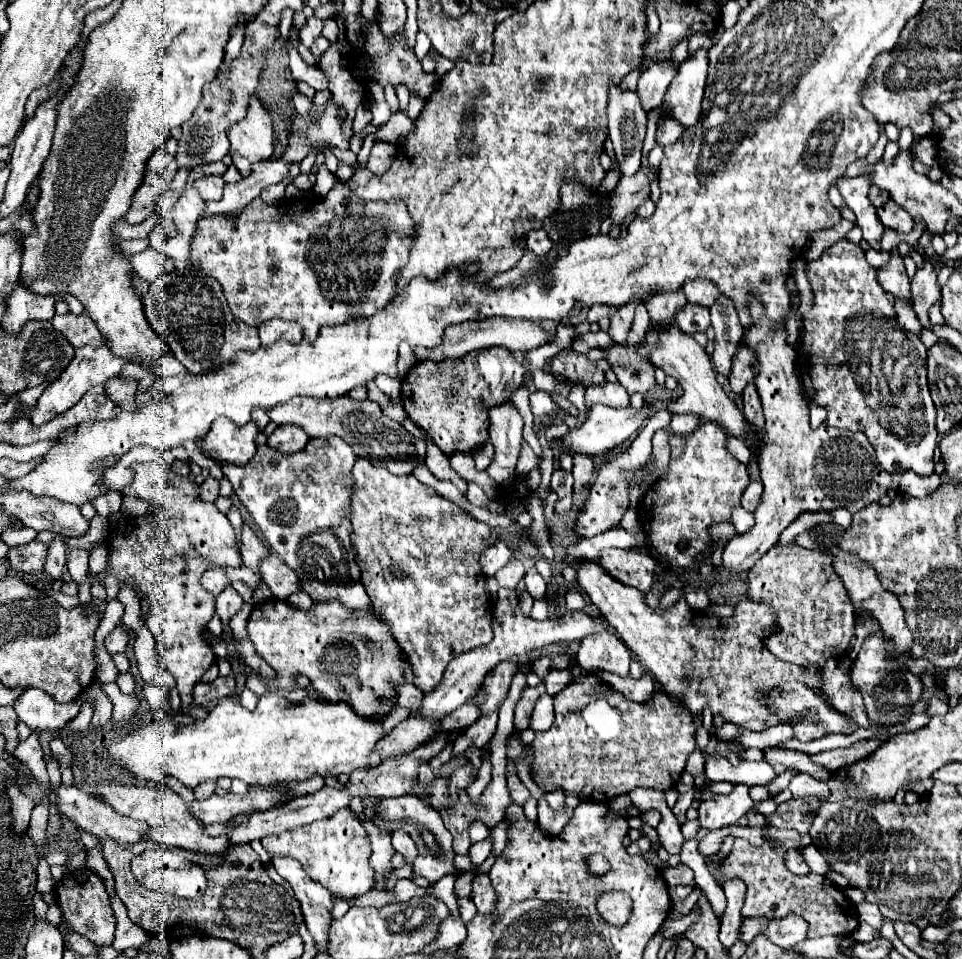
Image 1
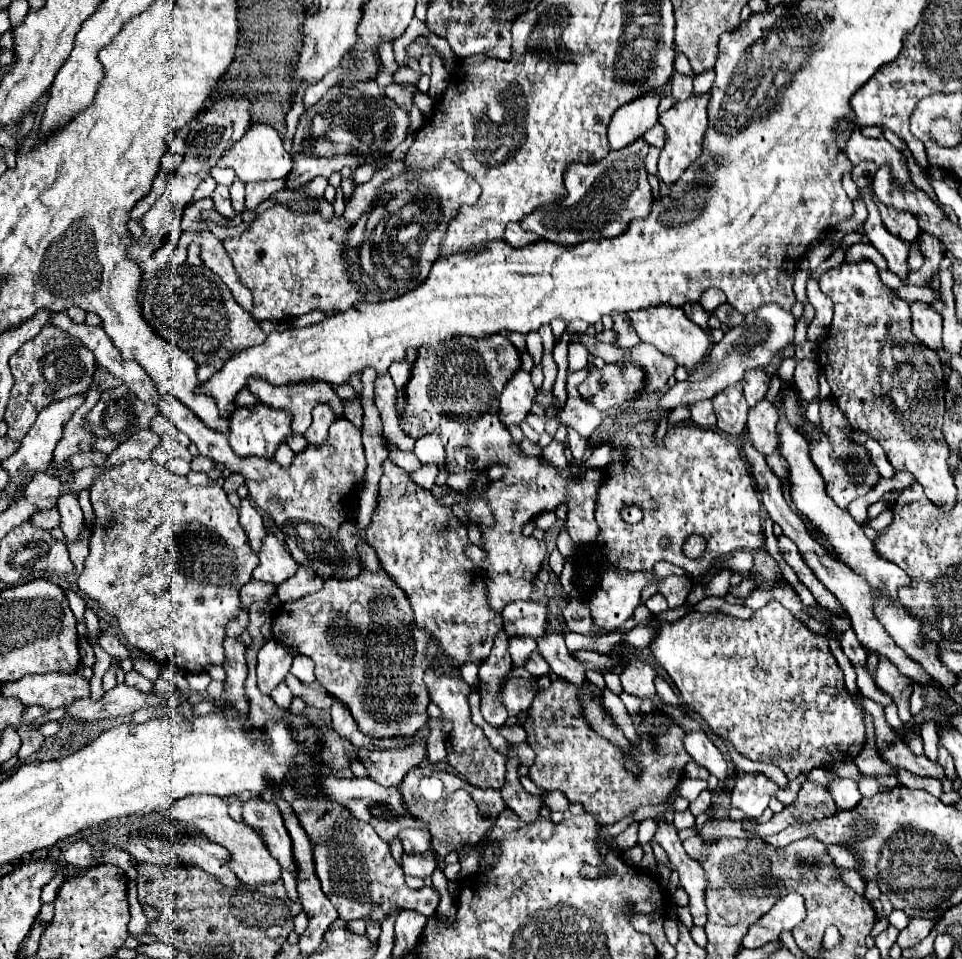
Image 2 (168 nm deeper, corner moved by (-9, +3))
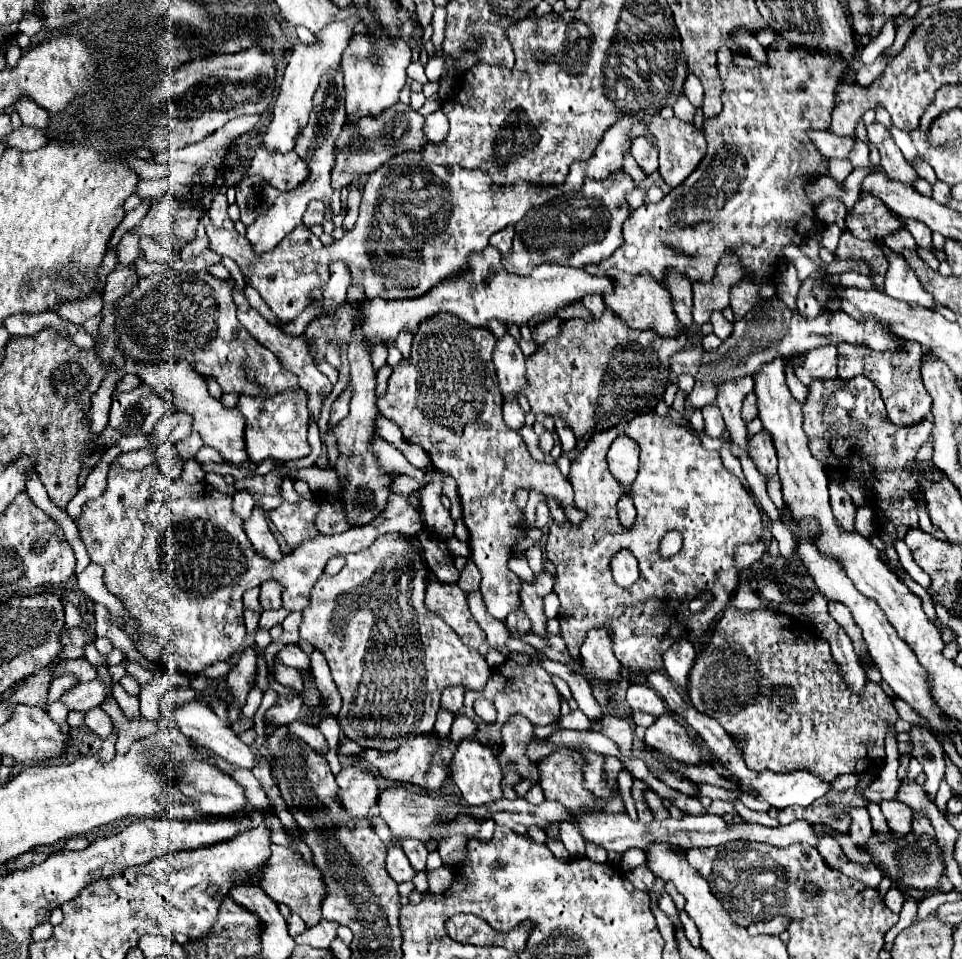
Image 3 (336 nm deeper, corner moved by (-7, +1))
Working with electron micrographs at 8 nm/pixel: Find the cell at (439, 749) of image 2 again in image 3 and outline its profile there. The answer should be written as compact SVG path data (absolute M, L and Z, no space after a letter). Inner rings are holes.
M440 709L438 711L438 719L436 719L436 733L438 735L448 735L450 733L450 727L452 727L452 721L454 721L454 713L448 711L448 709Z

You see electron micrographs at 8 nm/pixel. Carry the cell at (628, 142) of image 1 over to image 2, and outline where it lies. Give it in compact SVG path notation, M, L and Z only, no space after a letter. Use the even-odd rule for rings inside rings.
M640 137L632 145L626 145L620 151L608 153L608 157L604 157L604 161L600 161L596 165L568 167L568 173L564 173L568 197L564 201L558 201L556 205L544 205L544 209L536 209L536 213L530 213L528 217L524 217L524 221L520 223L522 229L534 231L538 235L538 239L554 241L558 245L578 245L582 241L616 237L618 233L622 233L626 229L628 221L632 221L636 217L646 217L652 209L654 197L652 197L652 189L650 189L648 173L646 173L646 165L644 165L648 151L650 151L650 145L644 141L644 137Z

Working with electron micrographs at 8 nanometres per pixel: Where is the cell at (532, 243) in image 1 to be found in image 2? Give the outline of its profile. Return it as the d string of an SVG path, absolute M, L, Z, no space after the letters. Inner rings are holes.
M512 223L512 225L508 225L502 239L508 241L508 245L526 245L526 243L538 241L538 235L534 235L532 231L524 231L520 227L520 223Z

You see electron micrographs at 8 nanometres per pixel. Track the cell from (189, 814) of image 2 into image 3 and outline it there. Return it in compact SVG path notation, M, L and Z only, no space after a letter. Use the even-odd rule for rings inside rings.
M272 845L272 855L268 859L268 865L262 867L260 873L260 887L270 899L274 899L276 903L286 903L292 909L292 913L300 915L308 929L322 921L322 901L326 897L326 885L322 881L322 873L312 863L306 863L290 847Z

